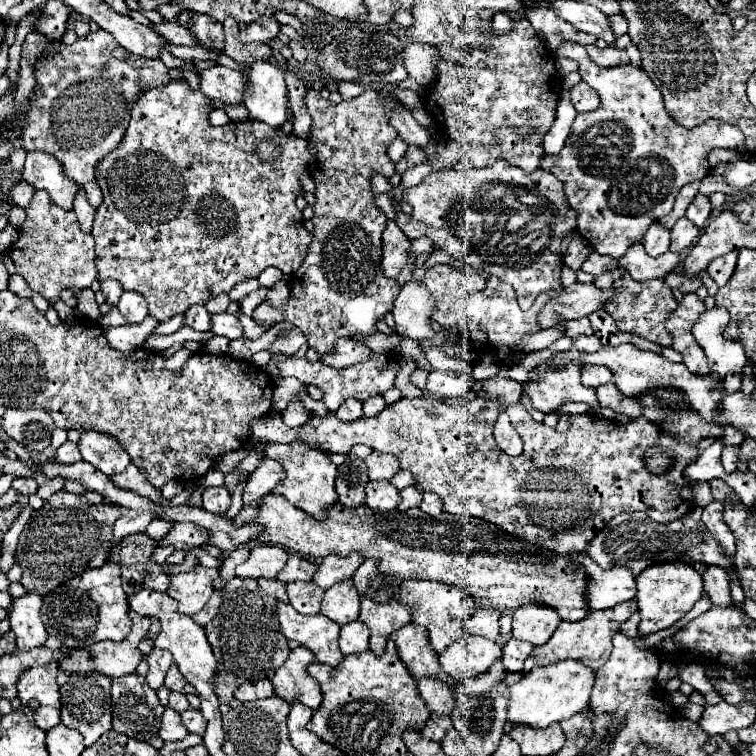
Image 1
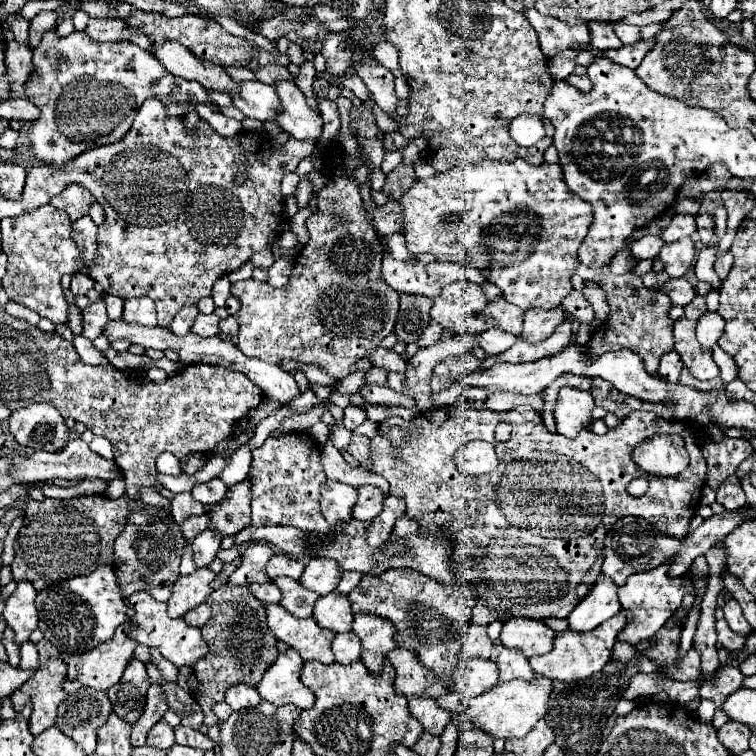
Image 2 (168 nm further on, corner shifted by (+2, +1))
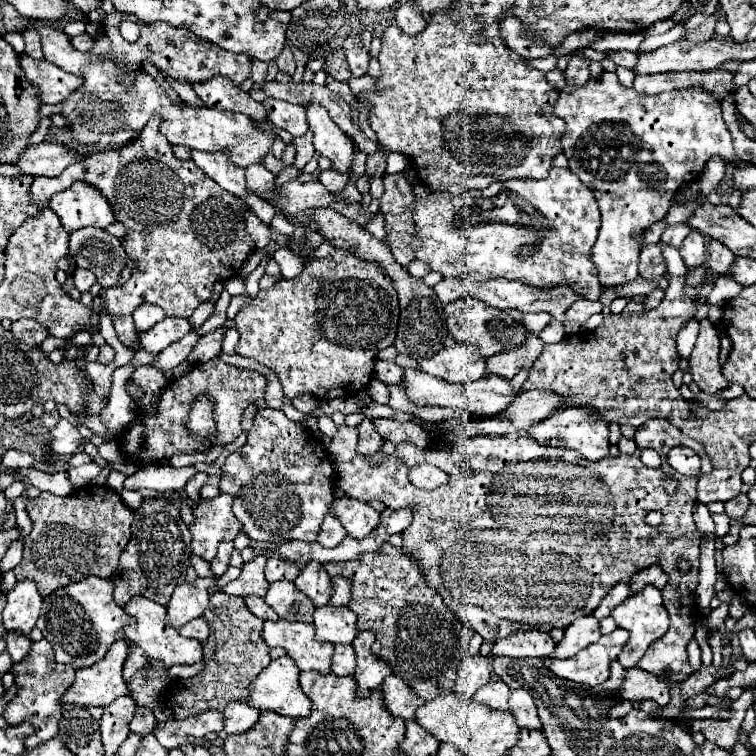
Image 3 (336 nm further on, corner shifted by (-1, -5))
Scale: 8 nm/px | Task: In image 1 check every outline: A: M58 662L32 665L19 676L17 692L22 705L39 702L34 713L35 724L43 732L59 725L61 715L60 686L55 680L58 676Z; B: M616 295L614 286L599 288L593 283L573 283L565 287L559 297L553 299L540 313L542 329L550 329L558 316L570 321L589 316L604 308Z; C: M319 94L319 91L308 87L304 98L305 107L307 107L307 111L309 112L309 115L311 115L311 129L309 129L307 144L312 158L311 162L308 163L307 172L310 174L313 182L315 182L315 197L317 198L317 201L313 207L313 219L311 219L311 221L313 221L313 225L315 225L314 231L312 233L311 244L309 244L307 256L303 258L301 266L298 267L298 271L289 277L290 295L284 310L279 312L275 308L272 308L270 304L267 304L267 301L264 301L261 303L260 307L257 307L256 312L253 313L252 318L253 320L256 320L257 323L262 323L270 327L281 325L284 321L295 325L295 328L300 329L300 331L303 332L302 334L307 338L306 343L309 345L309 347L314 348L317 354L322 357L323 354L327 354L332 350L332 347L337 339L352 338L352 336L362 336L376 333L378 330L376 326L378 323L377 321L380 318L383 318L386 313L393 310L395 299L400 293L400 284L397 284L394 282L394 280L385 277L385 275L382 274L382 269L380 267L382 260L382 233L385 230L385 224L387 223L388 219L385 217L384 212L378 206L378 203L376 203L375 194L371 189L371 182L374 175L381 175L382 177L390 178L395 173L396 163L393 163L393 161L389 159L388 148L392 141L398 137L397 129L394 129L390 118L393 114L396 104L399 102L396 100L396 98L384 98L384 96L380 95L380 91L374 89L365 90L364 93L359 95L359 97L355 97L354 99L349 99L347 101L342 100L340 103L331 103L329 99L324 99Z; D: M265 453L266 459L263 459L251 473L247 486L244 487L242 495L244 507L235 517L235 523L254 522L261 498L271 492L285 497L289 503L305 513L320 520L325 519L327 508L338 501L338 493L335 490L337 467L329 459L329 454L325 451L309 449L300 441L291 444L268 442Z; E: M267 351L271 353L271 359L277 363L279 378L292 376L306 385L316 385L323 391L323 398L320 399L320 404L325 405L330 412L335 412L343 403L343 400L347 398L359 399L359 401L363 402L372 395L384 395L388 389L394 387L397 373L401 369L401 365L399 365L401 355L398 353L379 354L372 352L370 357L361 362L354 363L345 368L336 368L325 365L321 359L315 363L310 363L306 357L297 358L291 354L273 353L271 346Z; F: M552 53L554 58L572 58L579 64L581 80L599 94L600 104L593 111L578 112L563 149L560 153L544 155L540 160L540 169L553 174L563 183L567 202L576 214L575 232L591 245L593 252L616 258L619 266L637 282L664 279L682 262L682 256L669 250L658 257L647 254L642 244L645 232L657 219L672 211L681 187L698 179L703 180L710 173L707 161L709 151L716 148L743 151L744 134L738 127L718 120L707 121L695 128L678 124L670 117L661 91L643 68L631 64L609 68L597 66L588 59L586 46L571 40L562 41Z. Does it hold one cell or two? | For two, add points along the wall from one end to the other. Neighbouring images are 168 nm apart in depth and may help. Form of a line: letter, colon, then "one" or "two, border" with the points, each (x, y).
A: one
B: one
C: one
D: two, border (266, 458), (276, 460), (284, 468), (285, 472), (285, 476), (272, 491)
E: one
F: two, border (641, 243), (635, 242), (617, 259)

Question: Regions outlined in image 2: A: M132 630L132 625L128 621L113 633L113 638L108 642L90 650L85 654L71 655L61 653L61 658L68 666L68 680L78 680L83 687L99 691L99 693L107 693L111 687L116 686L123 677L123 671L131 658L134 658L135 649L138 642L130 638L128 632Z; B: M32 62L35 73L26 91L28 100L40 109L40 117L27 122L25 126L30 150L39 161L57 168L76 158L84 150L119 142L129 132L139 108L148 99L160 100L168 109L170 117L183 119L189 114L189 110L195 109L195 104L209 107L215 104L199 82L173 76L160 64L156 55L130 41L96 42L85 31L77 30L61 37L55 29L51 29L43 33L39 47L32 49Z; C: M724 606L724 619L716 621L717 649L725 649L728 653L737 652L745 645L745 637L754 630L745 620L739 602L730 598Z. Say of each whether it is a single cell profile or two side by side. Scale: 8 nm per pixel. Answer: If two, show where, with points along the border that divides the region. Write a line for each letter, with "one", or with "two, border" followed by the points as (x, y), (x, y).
A: one
B: one
C: two, border (724, 618), (726, 623), (735, 632), (744, 637)

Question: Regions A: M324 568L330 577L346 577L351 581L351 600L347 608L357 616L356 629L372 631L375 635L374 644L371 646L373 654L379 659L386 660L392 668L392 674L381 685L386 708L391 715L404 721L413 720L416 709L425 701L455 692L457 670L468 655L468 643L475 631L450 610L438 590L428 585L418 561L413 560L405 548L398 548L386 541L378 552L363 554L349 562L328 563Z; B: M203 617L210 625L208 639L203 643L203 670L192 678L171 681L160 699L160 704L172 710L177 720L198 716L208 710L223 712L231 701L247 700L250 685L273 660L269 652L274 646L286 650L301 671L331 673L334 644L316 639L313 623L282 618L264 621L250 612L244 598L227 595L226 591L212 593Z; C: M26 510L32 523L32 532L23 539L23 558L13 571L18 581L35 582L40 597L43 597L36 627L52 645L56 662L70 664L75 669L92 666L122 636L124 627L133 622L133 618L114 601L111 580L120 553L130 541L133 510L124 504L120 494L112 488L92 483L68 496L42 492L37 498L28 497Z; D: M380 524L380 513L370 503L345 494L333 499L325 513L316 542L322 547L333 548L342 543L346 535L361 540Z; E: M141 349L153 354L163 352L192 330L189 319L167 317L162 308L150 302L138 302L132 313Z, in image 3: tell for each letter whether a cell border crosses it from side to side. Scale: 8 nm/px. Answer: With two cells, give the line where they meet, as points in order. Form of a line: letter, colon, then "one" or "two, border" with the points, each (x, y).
A: two, border (392, 673), (399, 675), (416, 694), (425, 700)
B: two, border (264, 621), (261, 637), (271, 646)
C: two, border (110, 578), (88, 575), (83, 579), (58, 587), (43, 597)
D: two, border (330, 508), (339, 521), (347, 534)
E: two, border (166, 317), (152, 326), (138, 334)

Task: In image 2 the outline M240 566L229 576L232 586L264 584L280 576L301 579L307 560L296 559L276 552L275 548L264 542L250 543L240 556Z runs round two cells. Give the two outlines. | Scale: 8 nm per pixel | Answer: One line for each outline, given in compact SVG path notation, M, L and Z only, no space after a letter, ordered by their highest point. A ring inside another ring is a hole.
M264 542L250 543L240 556L240 566L229 576L228 583L232 586L250 586L254 583L270 582L266 572L266 564L276 550Z
M277 552L267 561L266 572L270 581L280 576L298 581L303 575L306 563L305 558L296 559L292 558L292 556L287 556L287 554Z

